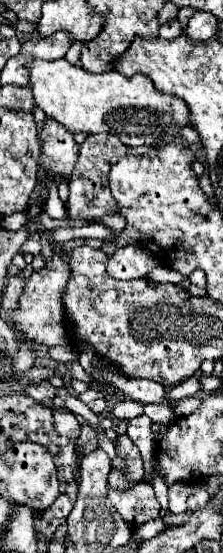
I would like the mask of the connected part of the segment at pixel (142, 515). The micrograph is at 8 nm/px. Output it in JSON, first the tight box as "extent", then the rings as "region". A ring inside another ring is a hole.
{"extent":[107,482,159,526],"region":[[[141,482],[129,490],[129,494],[117,494],[117,490],[109,490],[107,498],[119,512],[119,516],[131,524],[131,526],[141,526],[153,518],[159,516],[159,502],[155,498],[153,486],[149,482]]]}

